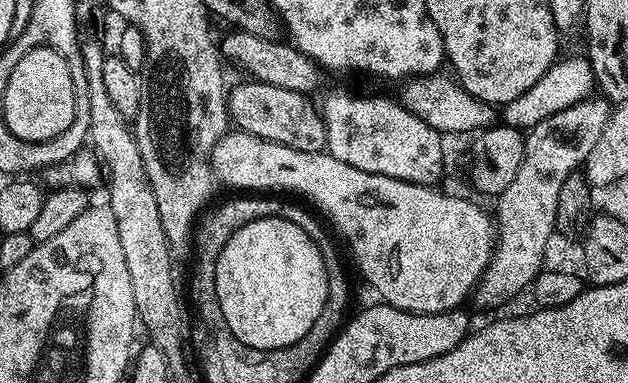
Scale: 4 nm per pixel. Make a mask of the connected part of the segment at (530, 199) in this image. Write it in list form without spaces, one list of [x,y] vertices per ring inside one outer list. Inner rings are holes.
[[[589,97],[568,109],[544,117],[525,132],[526,152],[512,183],[497,196],[496,242],[490,263],[472,292],[472,303],[478,307],[498,307],[529,288],[543,270],[545,245],[556,231],[557,197],[561,183],[577,172],[580,164],[600,139],[612,107],[605,98]]]

